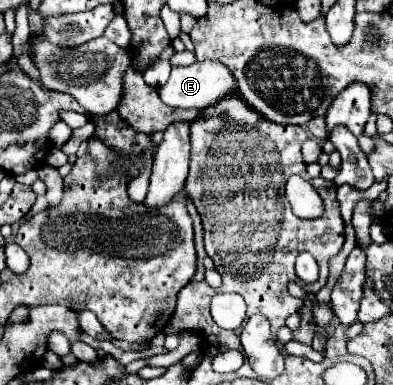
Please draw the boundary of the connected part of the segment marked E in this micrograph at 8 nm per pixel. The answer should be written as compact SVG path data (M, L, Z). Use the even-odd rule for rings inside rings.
M205 60L205 62L193 62L191 66L175 66L171 70L171 76L165 86L159 88L161 100L171 108L209 108L215 102L221 102L221 98L229 98L237 92L237 82L233 74L229 74L229 68L221 62Z

